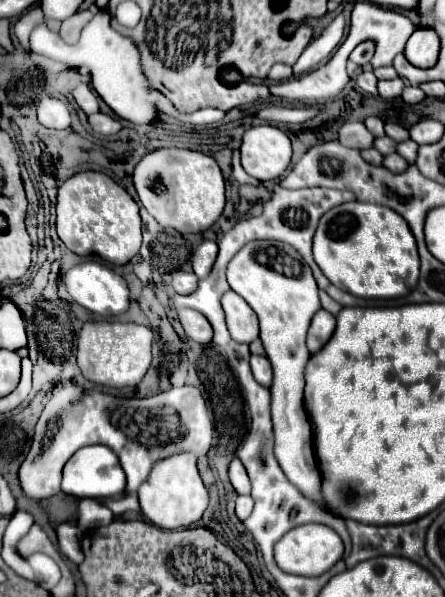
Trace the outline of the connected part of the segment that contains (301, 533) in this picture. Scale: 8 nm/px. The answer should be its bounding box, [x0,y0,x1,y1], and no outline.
[275,523,343,577]

